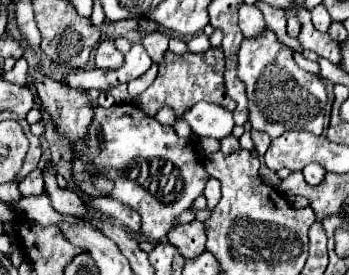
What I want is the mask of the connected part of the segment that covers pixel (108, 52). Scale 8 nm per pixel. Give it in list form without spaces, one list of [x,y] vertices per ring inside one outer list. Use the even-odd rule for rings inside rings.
[[[104,40],[100,42],[100,46],[96,48],[96,68],[102,70],[118,70],[124,62],[124,56],[116,50],[112,40]]]

